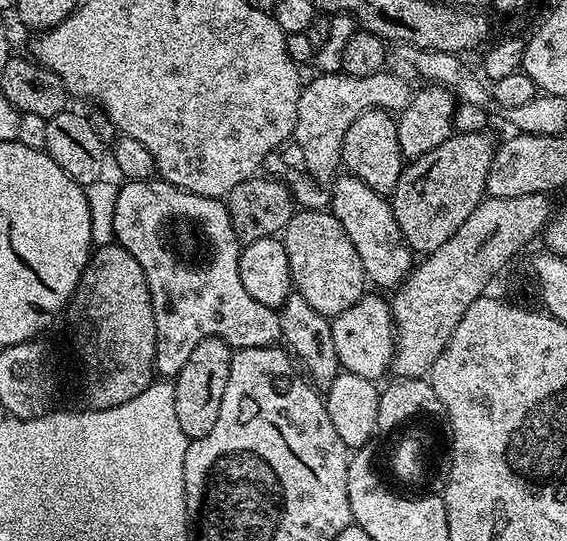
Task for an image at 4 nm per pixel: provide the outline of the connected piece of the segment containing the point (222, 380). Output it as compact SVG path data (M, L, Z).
M221 338L199 340L195 344L195 352L191 352L187 364L177 375L175 388L175 417L179 419L179 428L190 440L207 436L219 416L219 404L223 404L223 392L227 388L227 376L231 372L231 360L234 349Z

